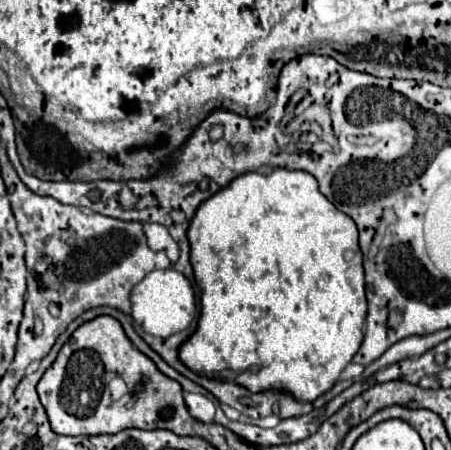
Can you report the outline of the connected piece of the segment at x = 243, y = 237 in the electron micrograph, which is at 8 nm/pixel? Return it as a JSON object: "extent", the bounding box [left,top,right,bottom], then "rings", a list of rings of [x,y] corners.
{"extent":[178,168,368,402],"rings":[[[272,168],[270,174],[260,174],[260,172],[240,174],[226,188],[220,188],[214,196],[210,196],[198,206],[198,212],[194,214],[194,220],[190,220],[186,236],[190,240],[190,262],[194,268],[194,278],[196,284],[200,286],[200,318],[196,332],[178,348],[180,362],[198,376],[230,380],[238,386],[244,386],[250,392],[266,392],[266,388],[278,388],[278,392],[286,392],[300,402],[314,402],[324,392],[328,392],[340,378],[342,370],[352,362],[354,354],[362,344],[368,306],[364,294],[364,266],[362,266],[358,228],[354,220],[350,220],[350,216],[338,212],[338,208],[318,190],[318,180],[304,170],[286,170],[286,168]]]}

